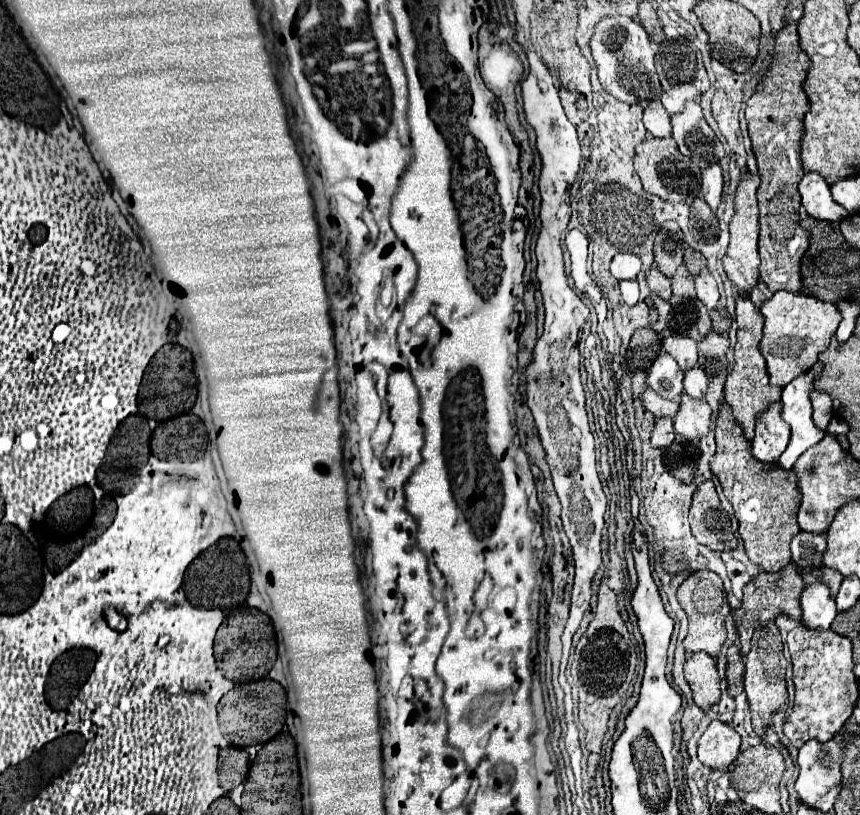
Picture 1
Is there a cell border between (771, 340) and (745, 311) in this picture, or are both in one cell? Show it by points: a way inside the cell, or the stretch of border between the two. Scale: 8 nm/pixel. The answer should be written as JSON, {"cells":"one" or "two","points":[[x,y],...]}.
{"cells":"two","points":[[759,311],[764,318],[760,351],[764,359],[766,359],[770,383],[773,386],[783,388]]}

